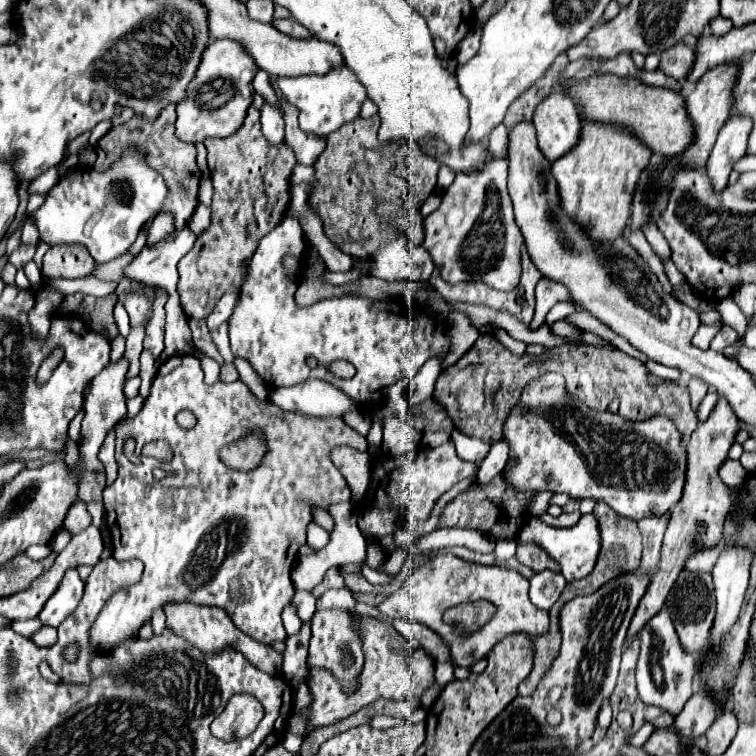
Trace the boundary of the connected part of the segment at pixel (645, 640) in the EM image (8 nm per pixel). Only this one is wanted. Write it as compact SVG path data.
M662 609L640 631L640 657L636 665L636 683L640 699L648 705L658 705L670 711L672 715L678 715L684 703L688 701L688 695L692 695L694 691L692 677L694 657L680 649L680 641L670 621L670 615L666 609Z

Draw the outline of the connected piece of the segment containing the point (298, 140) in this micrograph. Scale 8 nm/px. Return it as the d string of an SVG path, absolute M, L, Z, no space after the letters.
M270 77L270 85L274 87L276 91L276 97L278 97L278 105L280 109L284 111L284 119L286 119L286 143L290 143L290 147L296 151L296 157L298 157L298 163L304 163L304 165L314 165L314 161L318 159L318 155L324 151L326 143L322 137L318 135L308 135L304 133L300 127L298 127L298 107L292 105L284 95L282 91L278 89L278 77Z

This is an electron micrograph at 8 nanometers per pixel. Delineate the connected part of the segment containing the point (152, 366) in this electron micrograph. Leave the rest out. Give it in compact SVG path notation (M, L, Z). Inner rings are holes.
M144 351L140 355L140 379L142 379L142 385L140 385L140 395L146 399L148 393L150 393L150 385L152 385L152 379L156 375L156 361L154 357Z

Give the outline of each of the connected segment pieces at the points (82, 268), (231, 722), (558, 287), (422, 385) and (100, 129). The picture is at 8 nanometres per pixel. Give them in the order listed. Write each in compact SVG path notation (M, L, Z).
M54 245L44 255L42 275L76 279L92 273L94 261L84 245Z
M240 693L232 697L218 717L216 725L210 725L212 733L224 741L238 741L248 737L264 719L264 707L254 696Z
M542 277L540 283L536 285L536 315L530 323L530 327L538 329L544 323L546 313L552 309L552 305L556 301L566 301L566 299L570 299L570 295L568 295L568 291L564 291L562 283Z
M432 357L422 369L420 373L414 377L414 401L416 403L422 403L426 399L432 397L432 391L434 391L434 383L436 383L436 377L440 375L442 371L442 357Z
M104 120L98 123L91 131L89 137L89 143L95 146L98 141L112 128L112 122L110 120Z

